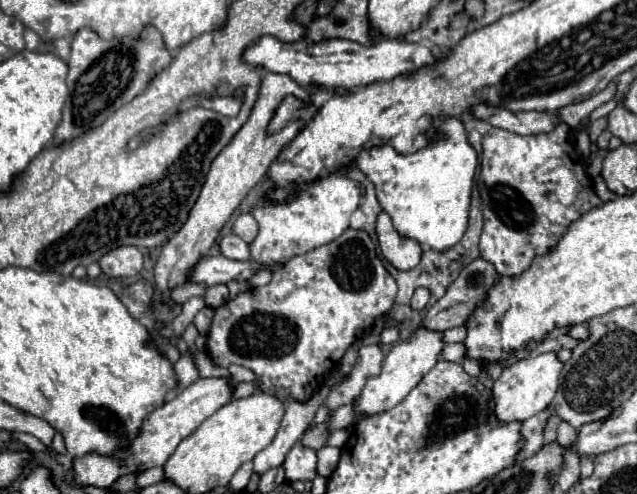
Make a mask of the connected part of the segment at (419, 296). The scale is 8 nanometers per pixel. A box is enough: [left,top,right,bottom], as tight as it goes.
[410,287,430,311]

